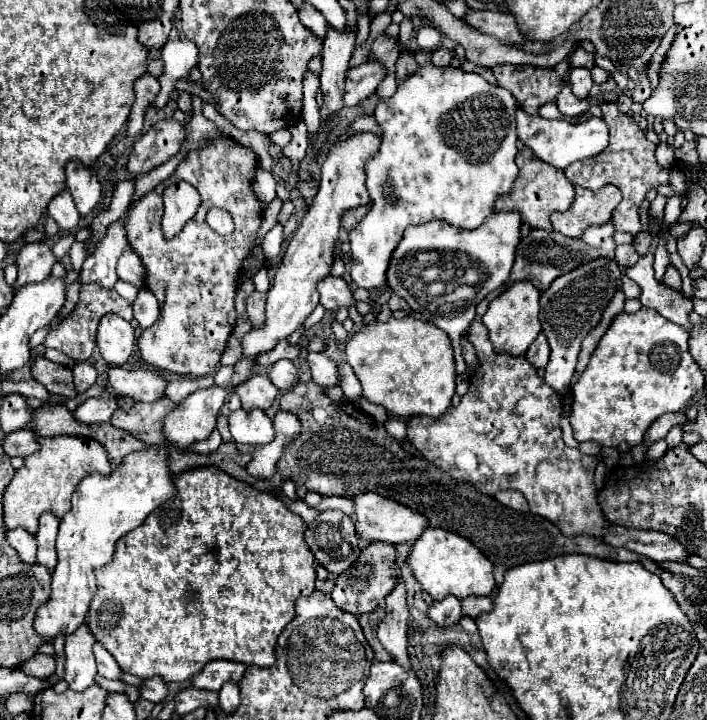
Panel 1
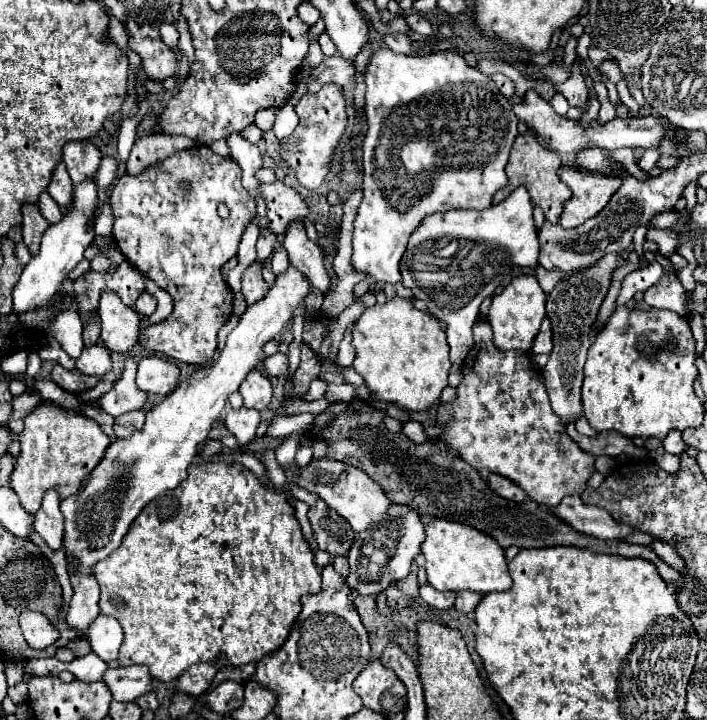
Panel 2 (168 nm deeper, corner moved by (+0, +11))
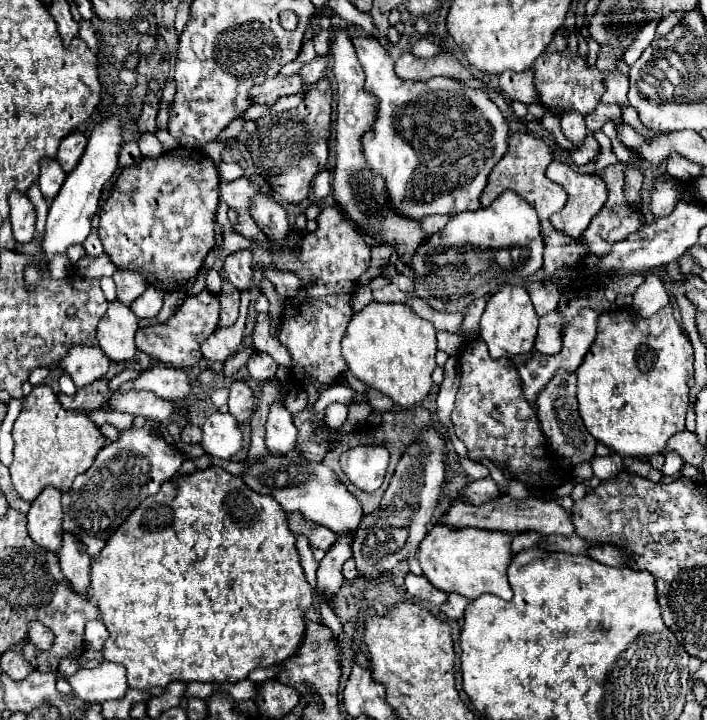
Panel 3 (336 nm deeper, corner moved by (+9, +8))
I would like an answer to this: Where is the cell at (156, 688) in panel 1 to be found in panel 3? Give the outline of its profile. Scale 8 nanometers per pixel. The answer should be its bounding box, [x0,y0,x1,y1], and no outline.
[56,662,127,702]

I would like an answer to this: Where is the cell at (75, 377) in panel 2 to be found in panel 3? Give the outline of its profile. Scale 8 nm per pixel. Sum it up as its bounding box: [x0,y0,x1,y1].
[59,380,109,412]

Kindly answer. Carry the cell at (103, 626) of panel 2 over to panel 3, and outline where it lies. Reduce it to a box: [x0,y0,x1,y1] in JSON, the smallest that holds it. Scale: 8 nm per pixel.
[85,620,109,650]

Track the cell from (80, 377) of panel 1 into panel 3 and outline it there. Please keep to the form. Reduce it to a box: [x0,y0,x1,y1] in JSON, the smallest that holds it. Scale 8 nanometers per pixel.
[59,344,109,388]

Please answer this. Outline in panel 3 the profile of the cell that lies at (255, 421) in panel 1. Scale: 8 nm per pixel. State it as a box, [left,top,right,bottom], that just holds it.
[201,412,243,460]

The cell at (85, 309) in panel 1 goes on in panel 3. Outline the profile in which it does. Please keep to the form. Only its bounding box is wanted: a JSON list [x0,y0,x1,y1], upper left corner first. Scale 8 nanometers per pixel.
[113,270,149,304]

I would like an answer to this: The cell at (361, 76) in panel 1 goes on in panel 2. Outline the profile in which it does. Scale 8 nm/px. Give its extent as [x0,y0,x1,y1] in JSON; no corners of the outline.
[310,53,356,93]

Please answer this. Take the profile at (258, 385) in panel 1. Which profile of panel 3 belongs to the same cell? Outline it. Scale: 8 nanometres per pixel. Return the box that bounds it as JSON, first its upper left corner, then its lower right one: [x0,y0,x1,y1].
[229,382,255,422]

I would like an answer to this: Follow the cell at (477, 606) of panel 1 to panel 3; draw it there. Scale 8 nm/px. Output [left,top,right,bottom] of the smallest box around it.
[441,594,469,620]

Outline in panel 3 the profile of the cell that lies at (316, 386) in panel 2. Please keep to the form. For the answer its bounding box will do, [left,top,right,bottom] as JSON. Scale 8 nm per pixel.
[265,402,297,454]

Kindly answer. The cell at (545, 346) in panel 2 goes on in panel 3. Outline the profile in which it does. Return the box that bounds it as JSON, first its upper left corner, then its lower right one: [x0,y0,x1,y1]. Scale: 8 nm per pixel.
[535,310,563,354]

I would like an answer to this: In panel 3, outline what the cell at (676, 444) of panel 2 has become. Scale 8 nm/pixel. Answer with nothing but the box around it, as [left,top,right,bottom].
[663,452,683,476]

